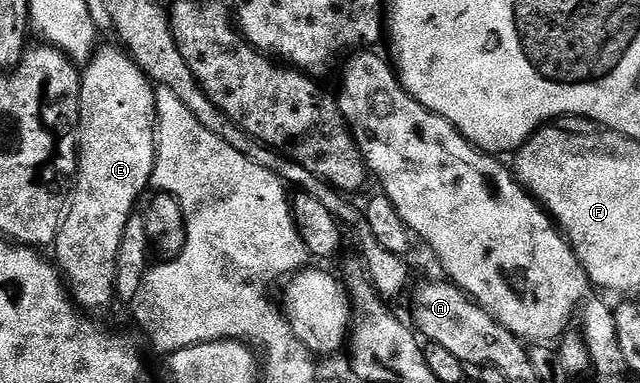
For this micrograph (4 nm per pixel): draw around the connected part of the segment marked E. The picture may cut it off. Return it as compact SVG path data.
M112 45L94 49L92 58L83 66L77 177L61 220L61 231L51 247L55 265L74 303L85 312L105 310L115 302L119 244L129 218L138 209L141 193L150 189L157 155L154 83L126 50Z

